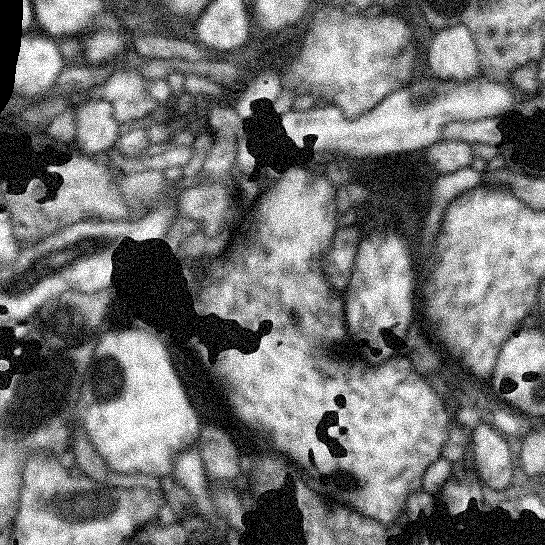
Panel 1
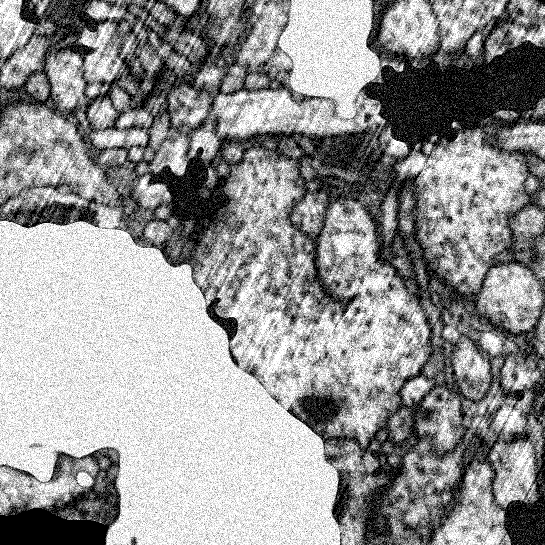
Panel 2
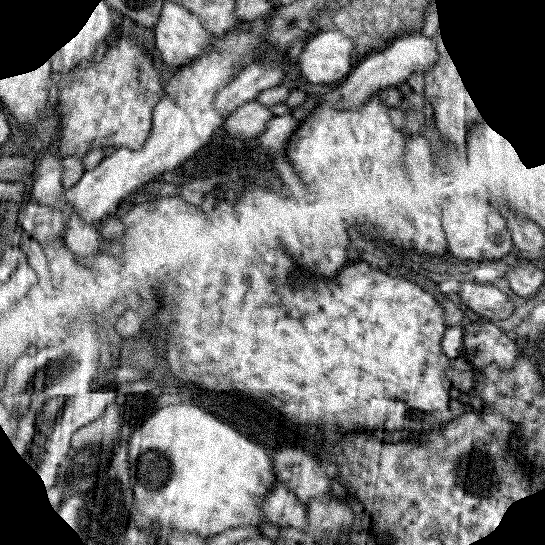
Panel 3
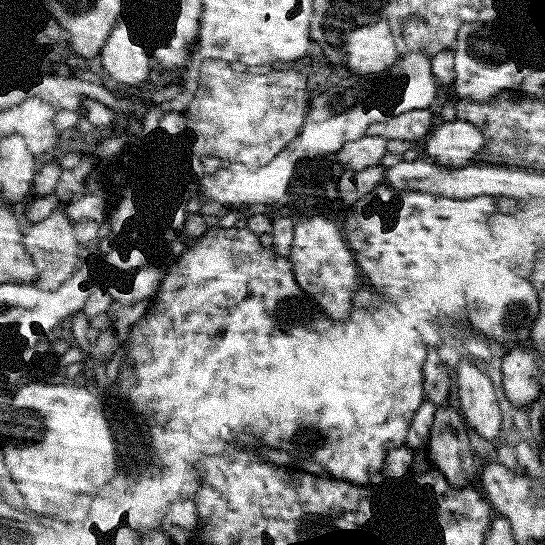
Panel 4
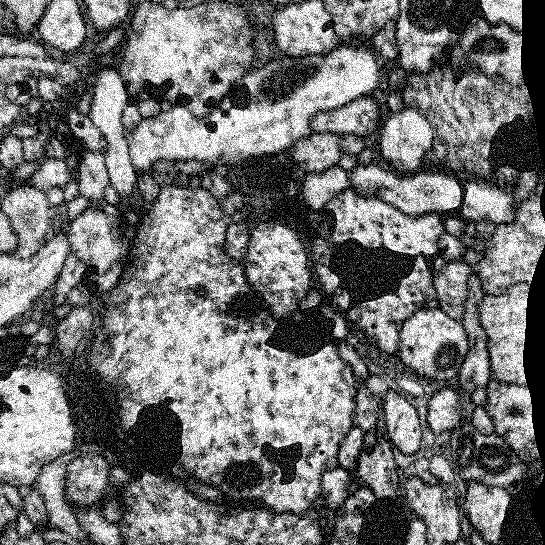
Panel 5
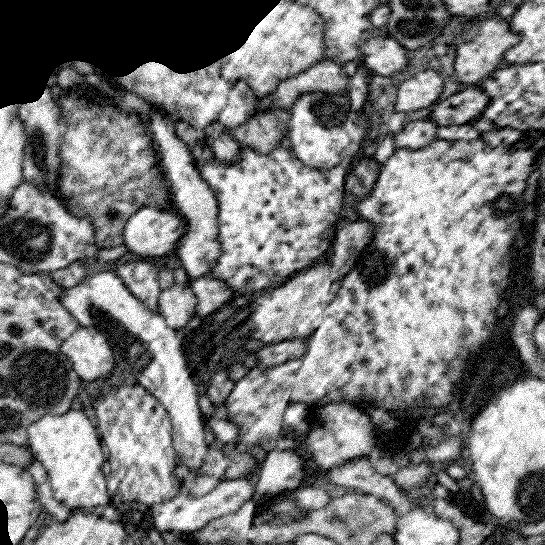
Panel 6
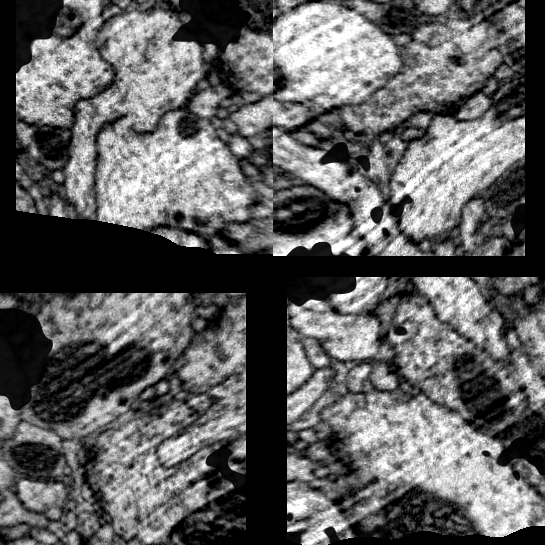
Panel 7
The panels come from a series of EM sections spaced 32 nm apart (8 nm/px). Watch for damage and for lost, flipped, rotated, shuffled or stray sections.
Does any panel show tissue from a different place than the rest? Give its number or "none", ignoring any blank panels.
7

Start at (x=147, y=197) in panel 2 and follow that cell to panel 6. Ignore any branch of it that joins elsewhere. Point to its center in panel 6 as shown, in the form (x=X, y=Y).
(x=344, y=432)

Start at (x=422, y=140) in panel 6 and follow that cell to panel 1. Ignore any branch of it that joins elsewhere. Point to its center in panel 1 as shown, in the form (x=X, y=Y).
(x=456, y=447)

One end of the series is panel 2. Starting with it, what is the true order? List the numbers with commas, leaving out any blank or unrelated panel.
2, 3, 1, 5, 4, 6

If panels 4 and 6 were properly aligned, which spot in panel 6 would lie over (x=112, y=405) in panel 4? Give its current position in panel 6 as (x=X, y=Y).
(x=469, y=408)

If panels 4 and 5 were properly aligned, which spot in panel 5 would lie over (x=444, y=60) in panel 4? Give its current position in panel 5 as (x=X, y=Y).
(x=388, y=33)

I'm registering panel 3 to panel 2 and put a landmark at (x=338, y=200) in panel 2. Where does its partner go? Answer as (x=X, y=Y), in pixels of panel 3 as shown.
(x=239, y=201)

